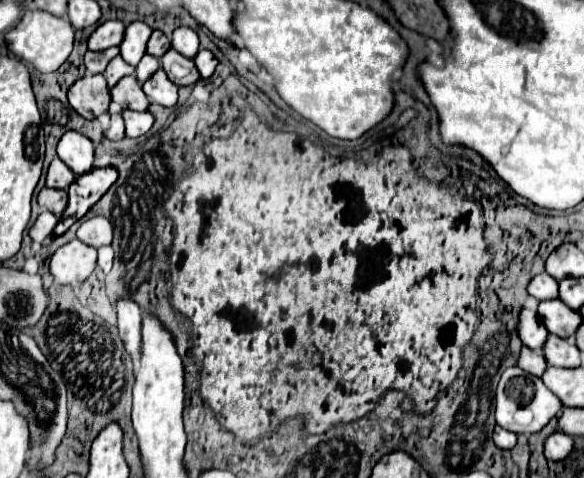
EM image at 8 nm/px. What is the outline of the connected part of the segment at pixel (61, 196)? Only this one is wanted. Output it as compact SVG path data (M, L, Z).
M44 187L38 193L38 205L48 209L50 213L54 213L56 217L62 215L62 211L66 209L66 203L68 203L68 193L62 191L62 189L48 189L48 187Z

